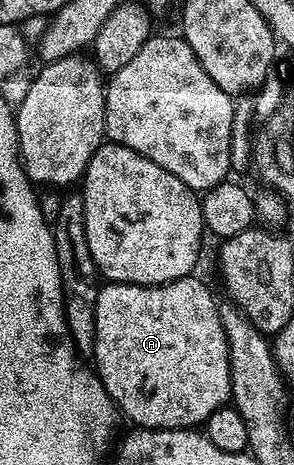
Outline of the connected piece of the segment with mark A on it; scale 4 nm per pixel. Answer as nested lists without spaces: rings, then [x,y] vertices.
[[[190,274],[184,276],[182,280],[176,280],[170,284],[114,284],[112,282],[106,283],[104,287],[98,291],[97,301],[95,302],[95,346],[91,353],[92,359],[97,359],[95,363],[95,371],[101,380],[101,385],[107,390],[107,394],[113,399],[114,404],[117,405],[120,415],[125,416],[129,420],[134,420],[132,423],[139,428],[193,428],[194,426],[204,425],[205,419],[211,414],[215,414],[215,410],[226,407],[227,401],[230,399],[229,391],[231,390],[231,374],[229,373],[229,347],[227,346],[227,338],[223,330],[223,322],[219,318],[219,300],[213,297],[213,292],[201,280],[196,280],[196,275]]]

